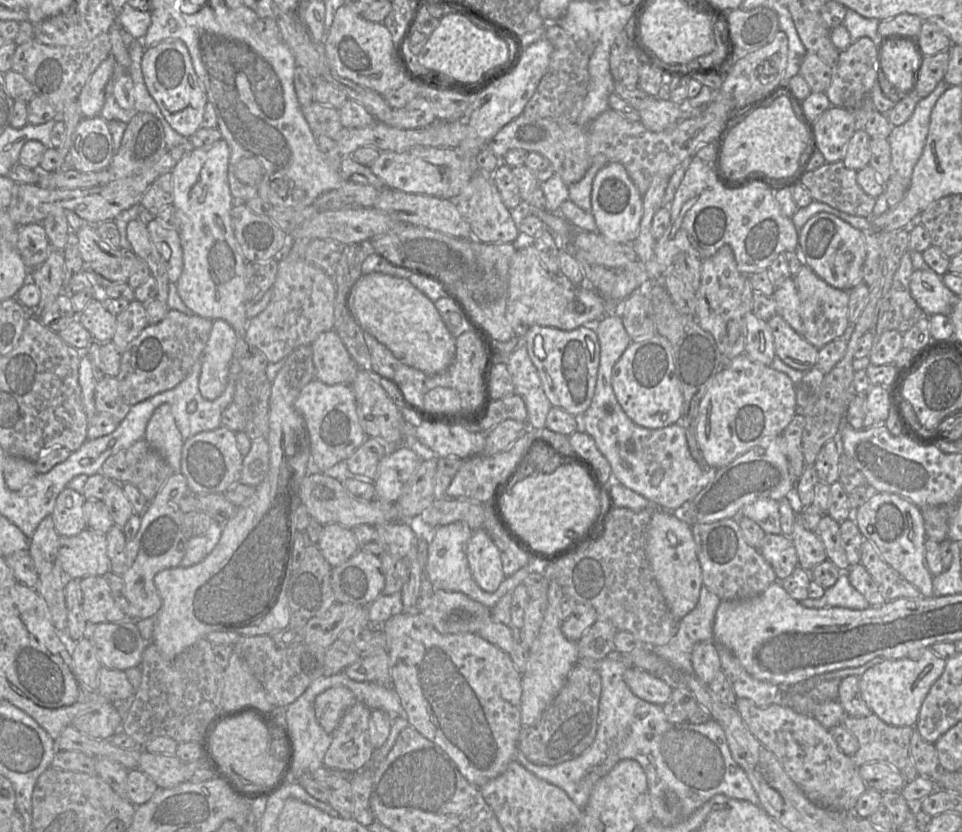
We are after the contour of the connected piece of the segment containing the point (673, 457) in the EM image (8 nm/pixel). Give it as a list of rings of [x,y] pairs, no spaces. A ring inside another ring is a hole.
[[[599,375],[591,404],[580,416],[575,417],[579,432],[590,435],[600,452],[608,460],[614,481],[633,490],[657,508],[673,511],[693,499],[713,478],[717,468],[699,464],[691,455],[687,443],[687,429],[682,425],[671,425],[661,429],[647,429],[635,424],[624,412],[613,392],[611,378]]]

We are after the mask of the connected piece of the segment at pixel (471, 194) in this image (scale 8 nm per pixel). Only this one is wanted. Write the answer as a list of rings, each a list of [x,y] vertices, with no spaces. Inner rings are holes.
[[[478,172],[460,195],[452,199],[461,216],[470,225],[470,234],[481,243],[514,243],[519,235],[511,209],[507,208],[490,177],[491,173]]]

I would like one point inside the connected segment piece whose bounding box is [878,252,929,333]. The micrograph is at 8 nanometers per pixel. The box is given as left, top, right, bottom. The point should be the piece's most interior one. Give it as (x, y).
(899, 311)

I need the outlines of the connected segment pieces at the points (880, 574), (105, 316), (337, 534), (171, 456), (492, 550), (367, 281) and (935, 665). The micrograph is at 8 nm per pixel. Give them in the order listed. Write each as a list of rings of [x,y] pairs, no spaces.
[[[869,540],[862,544],[859,564],[869,572],[887,601],[921,597],[919,590],[888,565]]]
[[[90,300],[76,319],[88,330],[95,342],[111,342],[116,330],[116,316],[108,312],[100,300]]]
[[[336,523],[323,525],[317,547],[332,568],[346,562],[360,550],[352,529]]]
[[[168,404],[154,411],[147,424],[144,440],[167,461],[175,473],[179,472],[184,439]]]
[[[479,529],[473,532],[466,547],[472,576],[481,589],[495,592],[506,578],[499,549],[488,535]]]
[[[382,273],[362,274],[348,294],[347,308],[363,331],[385,345],[401,363],[427,375],[441,373],[452,364],[455,338],[433,301],[407,279]]]
[[[929,648],[918,650],[903,659],[886,660],[859,676],[861,695],[872,713],[886,724],[914,727],[922,703],[931,686],[942,675],[945,665],[946,659],[939,657]]]

